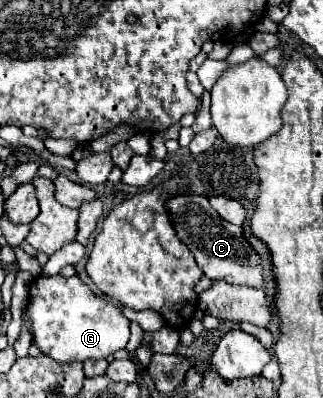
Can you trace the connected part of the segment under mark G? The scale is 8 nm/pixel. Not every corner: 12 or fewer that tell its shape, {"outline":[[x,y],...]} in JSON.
{"outline":[[76,275],[30,283],[32,345],[58,363],[124,349],[130,321]]}

